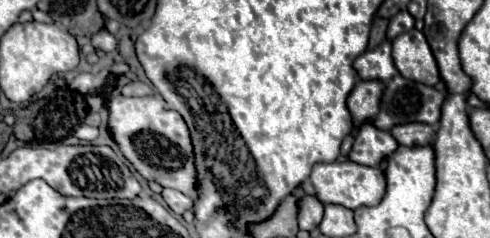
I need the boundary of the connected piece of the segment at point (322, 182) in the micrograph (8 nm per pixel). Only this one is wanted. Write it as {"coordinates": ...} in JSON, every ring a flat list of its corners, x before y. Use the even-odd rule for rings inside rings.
{"coordinates":[[350,160,344,162,330,162,330,164,316,164,310,174,310,182,314,186,316,198,322,204,340,204,350,210,356,210,358,206,376,206,386,190,386,178,380,168,360,166]]}

